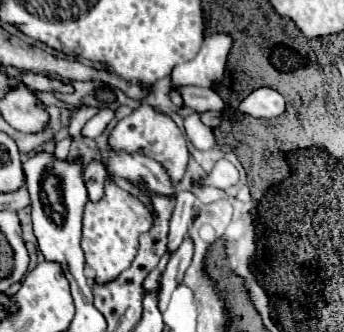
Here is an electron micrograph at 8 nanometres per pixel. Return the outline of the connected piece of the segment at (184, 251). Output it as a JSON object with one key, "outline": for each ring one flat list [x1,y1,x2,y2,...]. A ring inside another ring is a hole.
{"outline":[[185,238,185,242,177,248,177,252,169,258,167,268,159,278,159,290,157,290,159,304,157,306,161,312,165,312,173,290,183,282,183,274,185,274,187,266,191,264,191,256,193,256,193,244,189,238]]}

